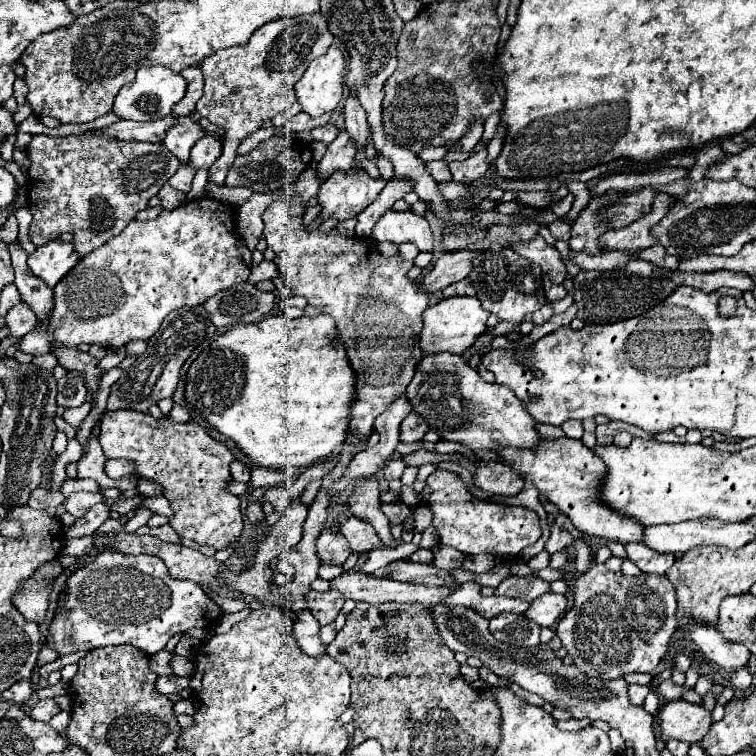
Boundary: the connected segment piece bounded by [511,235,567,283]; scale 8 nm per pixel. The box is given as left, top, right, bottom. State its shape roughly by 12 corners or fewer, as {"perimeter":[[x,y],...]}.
{"perimeter":[[535,235],[511,245],[521,257],[563,283],[567,269],[558,250]]}

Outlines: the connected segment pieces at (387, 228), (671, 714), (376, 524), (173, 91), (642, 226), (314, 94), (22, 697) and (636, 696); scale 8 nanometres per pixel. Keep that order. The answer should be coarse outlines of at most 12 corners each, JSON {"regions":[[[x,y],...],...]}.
{"regions":[[[387,211],[373,229],[377,241],[413,243],[433,251],[425,217]],[[689,701],[657,709],[659,739],[695,743],[711,727],[711,713]],[[369,479],[349,499],[355,517],[391,543],[389,519],[381,511],[379,483]],[[141,67],[113,113],[151,121],[171,115],[187,83],[165,67]],[[657,197],[651,213],[625,229],[601,235],[607,251],[639,251],[653,247],[651,229],[669,211]],[[337,45],[295,83],[311,117],[343,97],[345,57]],[[21,679],[1,693],[5,701],[23,705],[33,695],[33,681]],[[629,685],[633,705],[643,705],[649,687]]]}

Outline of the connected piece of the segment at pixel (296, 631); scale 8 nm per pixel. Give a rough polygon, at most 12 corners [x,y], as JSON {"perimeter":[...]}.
{"perimeter":[[307,609],[291,623],[303,653],[319,657],[327,647],[321,625]]}

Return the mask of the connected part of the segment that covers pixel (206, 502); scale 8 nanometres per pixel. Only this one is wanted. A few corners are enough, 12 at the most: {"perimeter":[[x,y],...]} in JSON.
{"perimeter":[[105,411],[105,457],[135,461],[177,535],[239,539],[233,453],[201,425]]}

